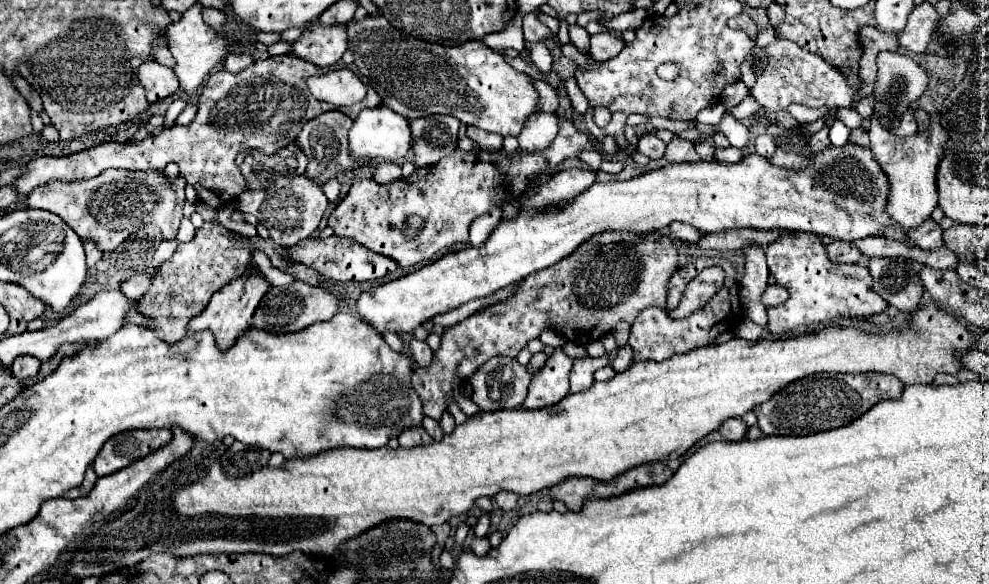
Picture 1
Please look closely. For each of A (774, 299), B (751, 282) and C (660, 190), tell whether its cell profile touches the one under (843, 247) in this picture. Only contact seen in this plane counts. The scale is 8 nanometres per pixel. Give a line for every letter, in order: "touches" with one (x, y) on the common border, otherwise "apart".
A: apart
B: apart
C: touches (844, 240)

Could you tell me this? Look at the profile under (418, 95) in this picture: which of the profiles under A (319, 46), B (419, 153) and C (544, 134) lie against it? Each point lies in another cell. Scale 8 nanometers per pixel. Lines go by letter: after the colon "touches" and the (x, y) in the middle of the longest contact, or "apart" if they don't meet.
A: touches (346, 37)
B: touches (437, 113)
C: touches (524, 122)

